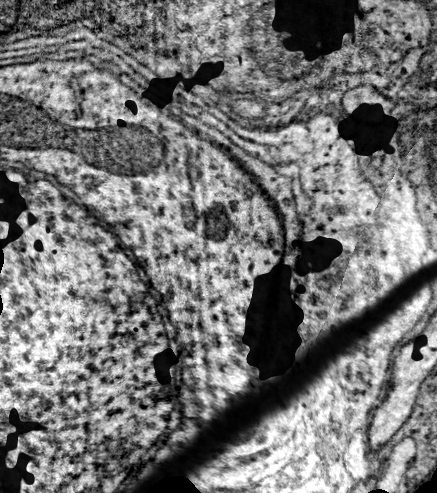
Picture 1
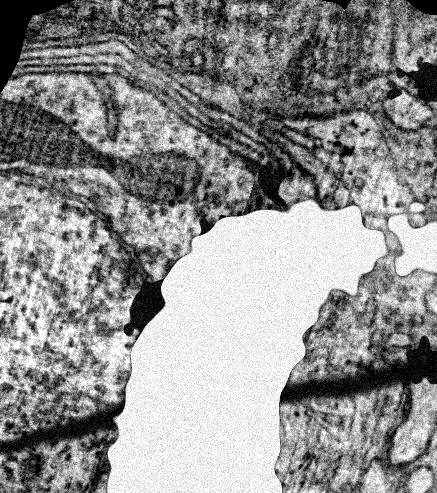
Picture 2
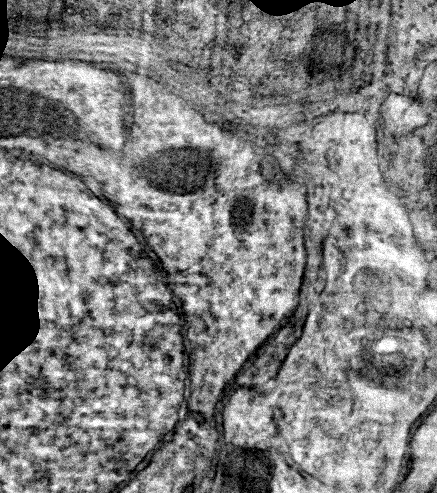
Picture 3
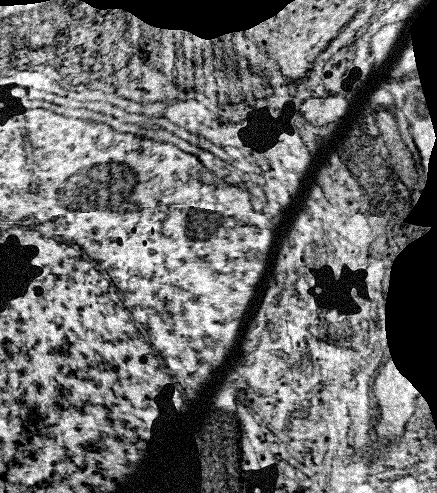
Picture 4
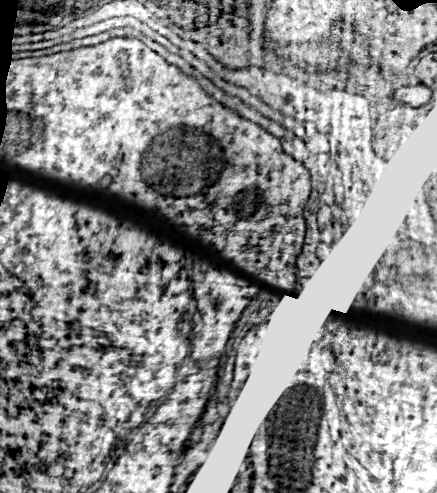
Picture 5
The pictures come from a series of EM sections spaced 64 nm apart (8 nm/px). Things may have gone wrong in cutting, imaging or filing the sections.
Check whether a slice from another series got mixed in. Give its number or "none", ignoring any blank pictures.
none

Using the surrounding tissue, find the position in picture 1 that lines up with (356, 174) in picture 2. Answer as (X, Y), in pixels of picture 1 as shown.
(317, 173)

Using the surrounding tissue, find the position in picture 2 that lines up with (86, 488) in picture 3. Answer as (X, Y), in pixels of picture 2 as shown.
(72, 476)

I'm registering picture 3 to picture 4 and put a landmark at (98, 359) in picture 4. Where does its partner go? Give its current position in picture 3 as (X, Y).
(118, 328)

